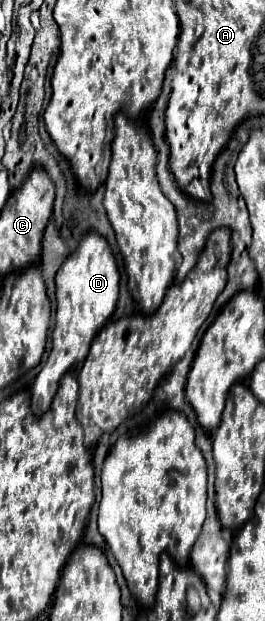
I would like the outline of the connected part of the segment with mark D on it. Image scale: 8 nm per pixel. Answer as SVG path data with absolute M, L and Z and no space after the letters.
M87 232L75 252L67 256L63 266L55 276L57 286L57 314L55 314L55 330L53 330L53 350L37 374L31 390L31 406L35 414L45 414L49 410L51 400L57 392L57 384L61 376L75 364L83 362L91 340L95 338L97 330L113 316L117 296L119 296L119 270L115 256L107 244L107 240L99 232Z

